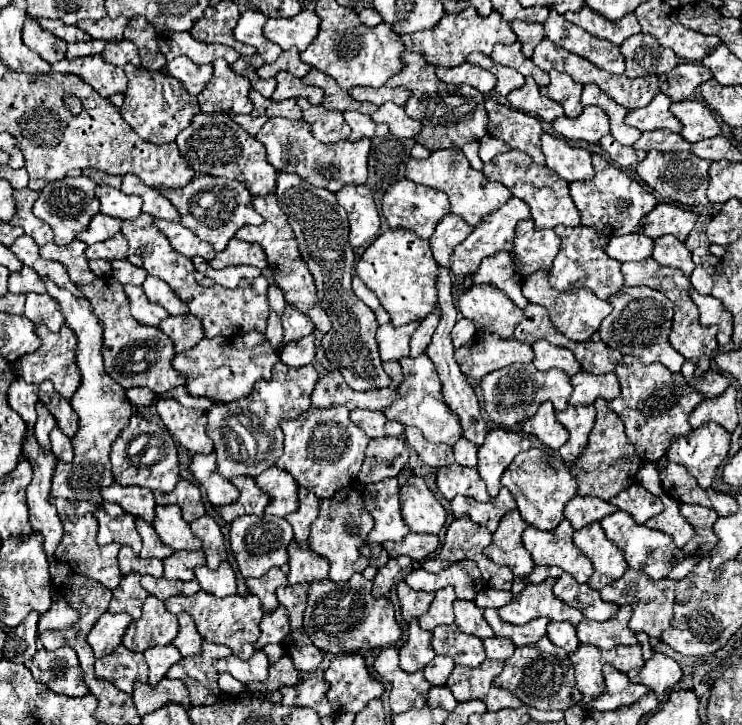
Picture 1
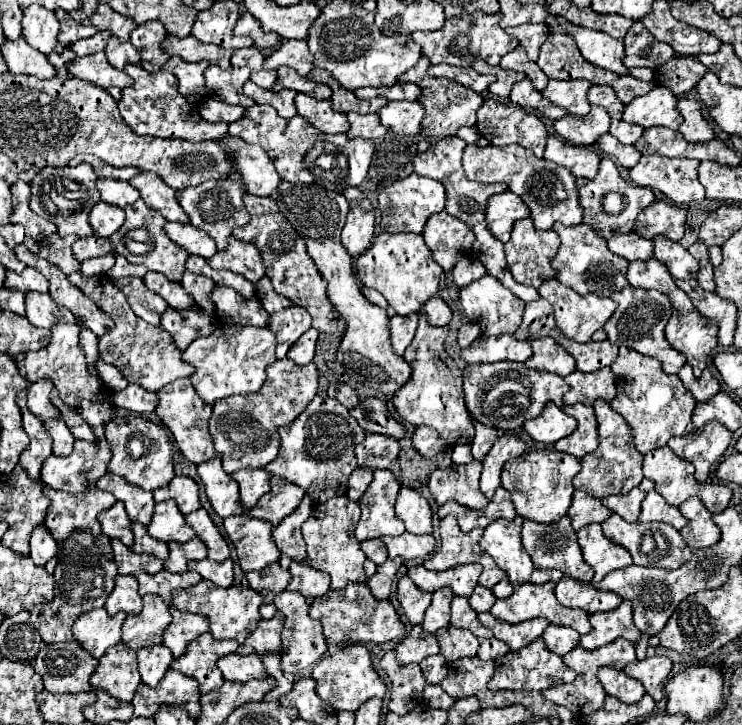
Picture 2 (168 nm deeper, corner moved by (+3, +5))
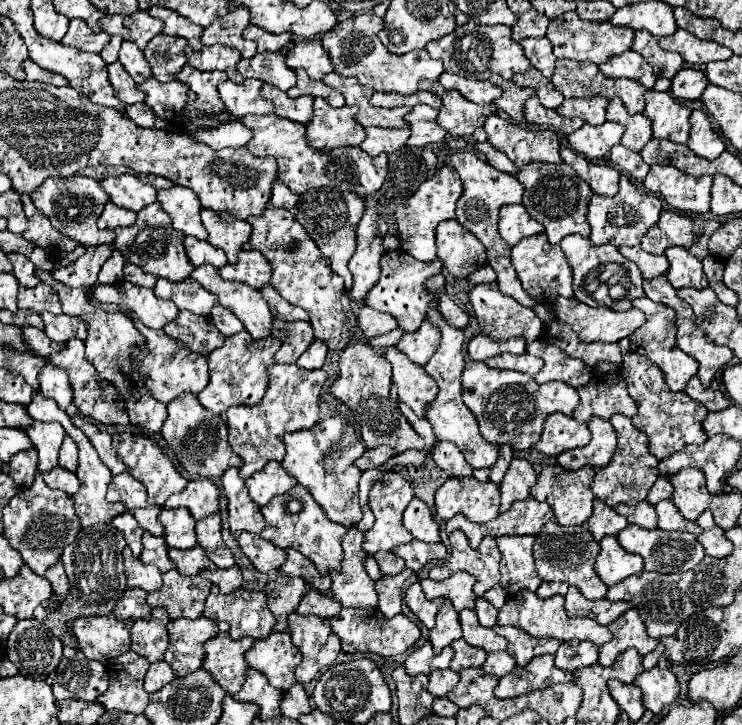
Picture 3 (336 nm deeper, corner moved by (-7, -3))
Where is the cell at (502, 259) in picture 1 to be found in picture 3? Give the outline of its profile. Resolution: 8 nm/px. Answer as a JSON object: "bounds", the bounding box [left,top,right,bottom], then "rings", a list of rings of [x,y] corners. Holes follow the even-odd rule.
{"bounds":[450,150,538,308],"rings":[[[460,150],[454,152],[450,156],[450,164],[454,166],[454,170],[460,174],[460,180],[464,184],[464,194],[460,198],[460,206],[456,206],[456,220],[470,230],[486,248],[488,248],[488,264],[494,268],[494,272],[498,274],[498,288],[500,292],[512,296],[516,302],[532,308],[534,304],[538,304],[536,298],[532,298],[522,286],[520,280],[516,278],[516,270],[510,262],[510,246],[500,238],[498,234],[498,210],[504,204],[518,204],[522,202],[522,194],[524,194],[524,186],[518,182],[516,176],[498,172],[496,168],[492,168],[486,160],[480,160],[474,152],[470,150]]]}

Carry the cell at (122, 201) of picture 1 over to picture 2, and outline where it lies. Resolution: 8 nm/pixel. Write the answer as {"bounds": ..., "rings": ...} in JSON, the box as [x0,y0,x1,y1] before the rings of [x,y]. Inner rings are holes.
{"bounds":[98,178,140,208],"rings":[[[100,178],[98,192],[100,192],[102,200],[106,200],[108,204],[114,204],[114,206],[120,206],[120,208],[134,204],[140,198],[136,188],[132,188],[128,182],[120,182],[120,180]]]}

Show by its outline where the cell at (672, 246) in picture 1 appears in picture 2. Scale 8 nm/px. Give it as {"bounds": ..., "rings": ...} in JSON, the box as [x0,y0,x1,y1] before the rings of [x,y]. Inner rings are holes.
{"bounds":[654,236,698,278],"rings":[[[666,236],[654,238],[654,258],[664,262],[674,278],[696,278],[698,274],[698,262],[694,256],[684,246],[672,242]]]}

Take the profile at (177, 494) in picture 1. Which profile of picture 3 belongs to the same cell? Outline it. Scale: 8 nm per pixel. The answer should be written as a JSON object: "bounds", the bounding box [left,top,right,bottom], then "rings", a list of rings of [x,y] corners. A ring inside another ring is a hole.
{"bounds":[166,478,220,520],"rings":[[[208,478],[192,480],[192,482],[188,482],[188,486],[182,492],[172,494],[168,498],[166,506],[168,508],[184,506],[190,510],[190,514],[196,520],[202,520],[220,510],[220,490]]]}

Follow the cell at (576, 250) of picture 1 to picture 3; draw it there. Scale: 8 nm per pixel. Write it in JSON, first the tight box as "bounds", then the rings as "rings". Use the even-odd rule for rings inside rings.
{"bounds":[560,234,642,310],"rings":[[[570,234],[560,242],[562,252],[566,254],[570,268],[572,268],[572,286],[574,286],[574,296],[588,304],[588,306],[606,306],[612,310],[630,310],[632,300],[642,298],[642,274],[638,266],[624,258],[616,246],[604,244],[604,246],[594,246],[590,238],[584,238],[580,234]]]}

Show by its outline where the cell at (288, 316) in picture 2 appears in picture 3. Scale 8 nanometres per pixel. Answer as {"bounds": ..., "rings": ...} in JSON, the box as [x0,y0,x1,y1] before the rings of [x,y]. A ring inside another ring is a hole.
{"bounds":[272,320,314,364],"rings":[[[276,320],[272,334],[282,340],[282,346],[276,352],[278,364],[294,364],[300,358],[300,354],[314,342],[314,332],[310,322]]]}

